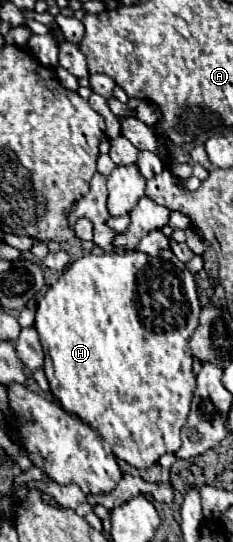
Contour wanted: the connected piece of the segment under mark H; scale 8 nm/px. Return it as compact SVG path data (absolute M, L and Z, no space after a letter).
M140 250L132 252L102 252L102 254L86 254L80 260L76 260L62 276L60 280L48 288L48 292L40 298L38 310L36 310L36 330L46 354L44 360L44 372L50 382L50 390L54 398L60 402L60 406L78 416L82 422L90 424L112 448L114 456L120 460L126 460L128 464L136 466L138 470L146 470L158 462L158 458L166 452L174 452L180 446L180 428L186 422L186 416L190 412L190 400L196 390L196 376L192 372L192 352L188 346L190 336L194 334L198 326L200 316L200 302L196 294L196 282L190 270L184 262L180 262L172 250L162 250L162 256L148 256Z

